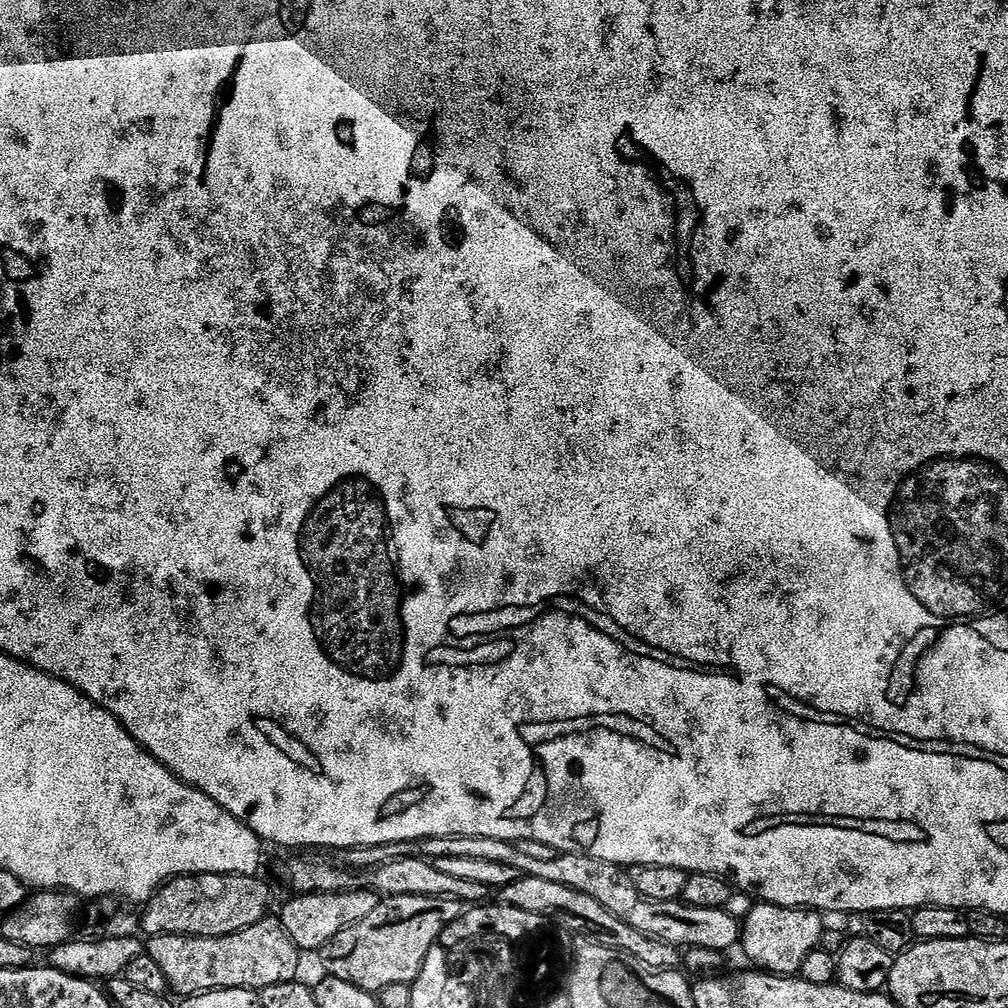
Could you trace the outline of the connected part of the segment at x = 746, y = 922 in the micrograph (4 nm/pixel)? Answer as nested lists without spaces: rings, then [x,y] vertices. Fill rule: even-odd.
[[[756,902],[742,920],[742,949],[757,969],[777,976],[799,973],[806,954],[821,947],[825,917],[811,908],[787,908],[777,904]]]

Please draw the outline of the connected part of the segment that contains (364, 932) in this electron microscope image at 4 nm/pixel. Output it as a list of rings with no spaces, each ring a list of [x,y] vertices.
[[[402,894],[381,899],[377,908],[362,922],[352,924],[342,934],[334,934],[334,938],[320,949],[319,959],[324,959],[327,971],[334,978],[342,978],[342,982],[350,982],[362,990],[373,994],[380,993],[386,986],[395,984],[413,984],[426,959],[430,948],[438,943],[443,928],[455,919],[462,918],[466,909],[465,901],[455,900],[449,896],[419,896],[418,894]]]

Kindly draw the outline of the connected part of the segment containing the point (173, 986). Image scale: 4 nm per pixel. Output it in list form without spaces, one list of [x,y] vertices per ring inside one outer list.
[[[269,918],[229,936],[153,936],[147,941],[146,954],[158,962],[162,974],[166,974],[169,989],[177,997],[196,996],[199,992],[213,992],[219,988],[251,988],[259,990],[266,986],[285,984],[296,980],[300,972],[302,953],[296,943],[286,934],[278,918]]]

